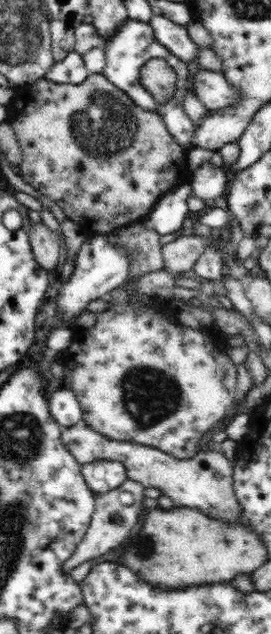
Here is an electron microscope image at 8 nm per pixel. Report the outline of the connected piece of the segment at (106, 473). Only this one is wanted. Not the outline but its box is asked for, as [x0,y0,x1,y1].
[81,460,127,495]

